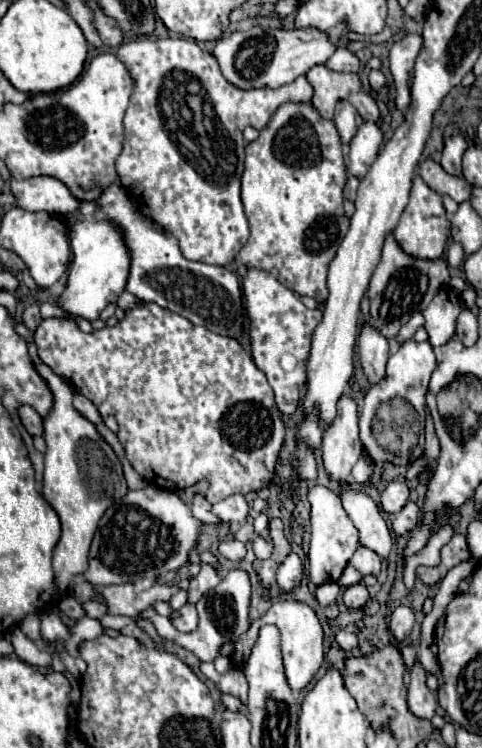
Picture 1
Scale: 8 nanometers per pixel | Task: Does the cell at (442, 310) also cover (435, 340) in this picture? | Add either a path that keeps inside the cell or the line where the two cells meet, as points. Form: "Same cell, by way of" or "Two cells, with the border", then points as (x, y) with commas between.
Same cell, by way of (443, 325)

